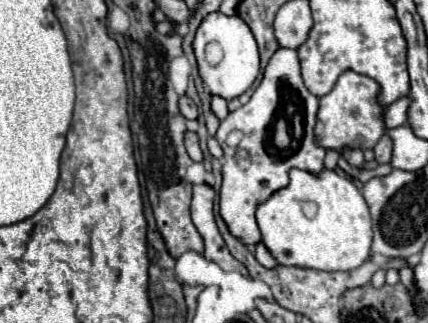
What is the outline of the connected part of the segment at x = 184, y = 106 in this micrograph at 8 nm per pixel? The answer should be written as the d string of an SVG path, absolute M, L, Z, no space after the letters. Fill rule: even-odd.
M187 95L179 97L179 111L181 111L183 117L187 117L187 119L197 119L197 105L195 105L193 99L189 99Z

